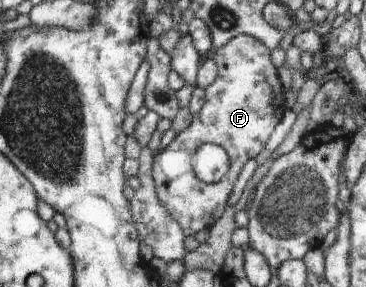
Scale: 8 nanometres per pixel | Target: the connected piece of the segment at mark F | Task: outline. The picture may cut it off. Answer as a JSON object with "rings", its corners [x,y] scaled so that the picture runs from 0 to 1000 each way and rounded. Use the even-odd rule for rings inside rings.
{"rings":[[[656,118],[628,136],[617,157],[585,167],[577,195],[593,226],[593,265],[560,310],[560,352],[549,383],[527,404],[519,436],[503,456],[484,463],[484,474],[418,547],[413,613],[426,679],[464,756],[486,774],[505,826],[536,819],[555,791],[574,794],[607,756],[656,592],[683,554],[705,547],[710,526],[721,526],[732,477],[749,456],[749,443],[770,422],[779,383],[790,376],[790,345],[773,317],[757,237],[738,209],[738,174],[713,143],[686,122]],[[557,502],[609,512],[628,551],[620,610],[587,641],[546,638],[527,599],[522,554],[530,530]]]}

